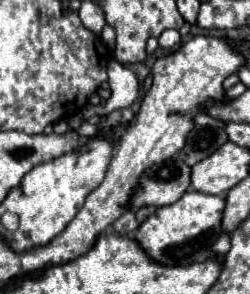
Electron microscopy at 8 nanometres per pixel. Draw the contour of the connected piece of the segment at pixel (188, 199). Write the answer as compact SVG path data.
M188 190L178 202L158 208L144 224L140 224L136 240L144 252L164 266L184 266L202 262L212 256L212 246L222 232L222 212L226 206L224 196L212 196Z

